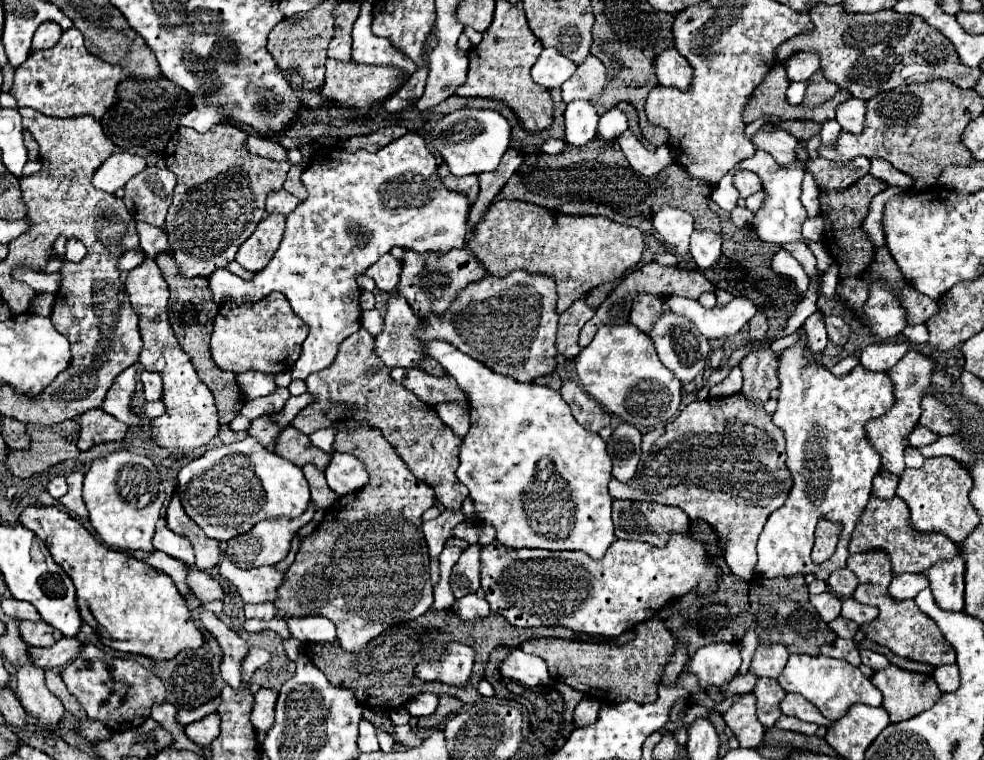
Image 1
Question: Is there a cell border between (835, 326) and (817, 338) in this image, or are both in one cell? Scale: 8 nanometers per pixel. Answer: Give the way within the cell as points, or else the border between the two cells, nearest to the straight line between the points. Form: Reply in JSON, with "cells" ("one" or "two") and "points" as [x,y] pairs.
{"cells":"two","points":[[822,314],[822,319],[829,340]]}

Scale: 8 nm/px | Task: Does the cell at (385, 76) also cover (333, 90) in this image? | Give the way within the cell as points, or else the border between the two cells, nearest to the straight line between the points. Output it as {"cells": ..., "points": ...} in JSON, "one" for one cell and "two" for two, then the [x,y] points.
{"cells":"one","points":[[359,86]]}

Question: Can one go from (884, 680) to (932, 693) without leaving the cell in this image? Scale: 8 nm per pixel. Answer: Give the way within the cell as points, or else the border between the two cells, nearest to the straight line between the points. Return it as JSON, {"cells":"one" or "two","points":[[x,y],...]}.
{"cells":"one","points":[[885,687]]}

